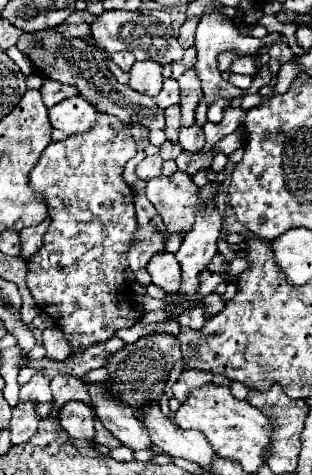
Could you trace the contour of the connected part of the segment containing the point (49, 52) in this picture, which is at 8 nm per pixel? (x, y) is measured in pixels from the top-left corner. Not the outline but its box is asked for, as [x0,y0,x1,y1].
[18,31,164,129]

